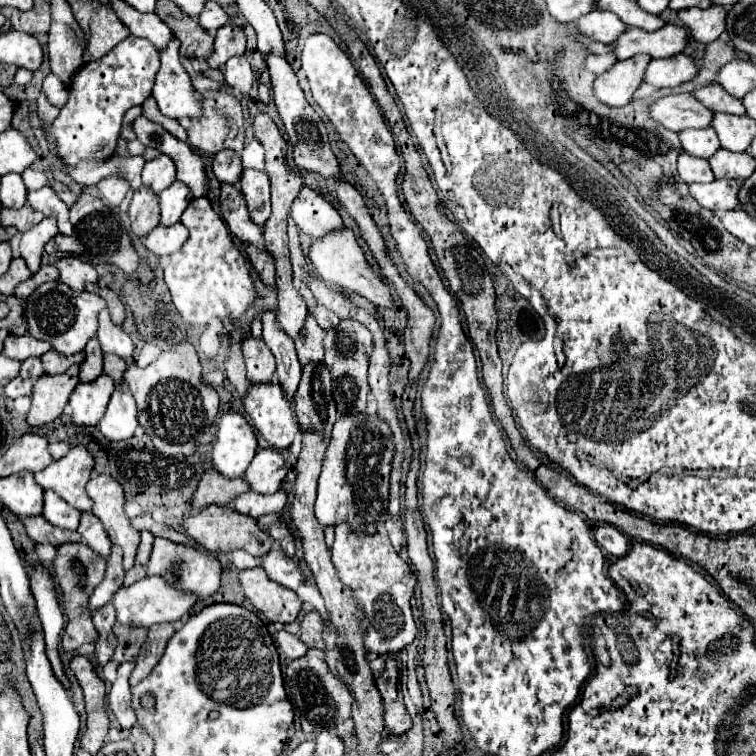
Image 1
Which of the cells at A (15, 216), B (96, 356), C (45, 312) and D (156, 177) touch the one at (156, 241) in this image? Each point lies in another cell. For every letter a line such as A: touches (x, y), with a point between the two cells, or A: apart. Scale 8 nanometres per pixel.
A: apart
B: apart
C: apart
D: apart

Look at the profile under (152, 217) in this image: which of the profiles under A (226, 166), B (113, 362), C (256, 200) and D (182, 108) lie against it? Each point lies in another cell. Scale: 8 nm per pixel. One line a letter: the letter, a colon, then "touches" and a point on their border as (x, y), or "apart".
A: apart
B: apart
C: apart
D: apart

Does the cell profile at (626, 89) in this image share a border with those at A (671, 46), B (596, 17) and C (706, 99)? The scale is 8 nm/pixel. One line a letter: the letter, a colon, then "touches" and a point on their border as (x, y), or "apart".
A: touches (636, 55)
B: apart
C: apart

